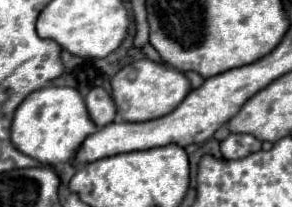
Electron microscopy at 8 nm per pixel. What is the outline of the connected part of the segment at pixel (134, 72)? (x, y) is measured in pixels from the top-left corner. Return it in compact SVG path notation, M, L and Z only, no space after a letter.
M138 59L112 77L112 97L118 107L118 119L122 121L150 121L168 115L182 103L190 89L190 81L182 71L150 59Z

